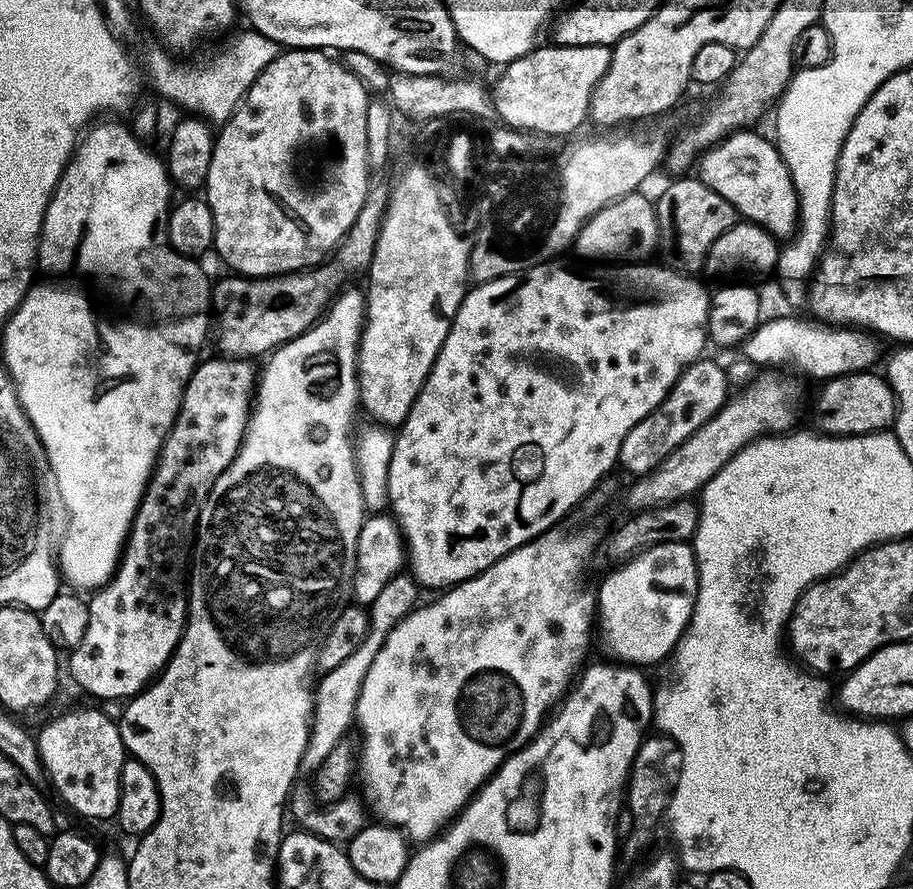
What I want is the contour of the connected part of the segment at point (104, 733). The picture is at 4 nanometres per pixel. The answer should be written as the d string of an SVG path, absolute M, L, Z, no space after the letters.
M76 708L56 716L36 736L47 783L72 812L88 820L111 821L118 810L120 771L126 759L115 719L96 708Z

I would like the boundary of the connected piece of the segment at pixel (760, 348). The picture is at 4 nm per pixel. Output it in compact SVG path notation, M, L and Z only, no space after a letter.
M800 316L765 319L744 340L742 351L745 358L752 364L793 368L796 372L813 376L816 382L833 380L836 376L845 376L851 372L866 372L877 367L881 359L880 352L867 331L852 326L831 326L814 318L807 319L803 320Z

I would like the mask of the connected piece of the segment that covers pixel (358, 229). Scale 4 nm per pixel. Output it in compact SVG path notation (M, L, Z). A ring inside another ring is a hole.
M373 187L356 225L336 245L331 257L315 268L287 272L285 276L249 278L227 274L210 288L210 308L214 313L214 340L221 357L233 360L264 358L281 344L298 338L328 311L329 304L356 275L363 273L372 261L378 242L384 212L388 209L389 189Z

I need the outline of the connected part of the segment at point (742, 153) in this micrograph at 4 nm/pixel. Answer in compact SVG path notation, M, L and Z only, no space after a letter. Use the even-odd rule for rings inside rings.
M756 130L731 132L719 144L707 148L698 161L698 178L722 194L734 206L737 217L762 226L774 237L791 237L798 219L798 198L790 170L786 170L786 162L782 162L775 143L752 131Z

